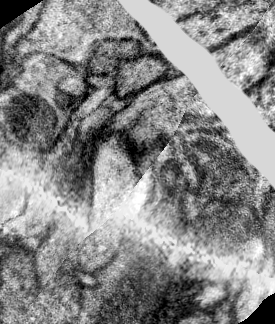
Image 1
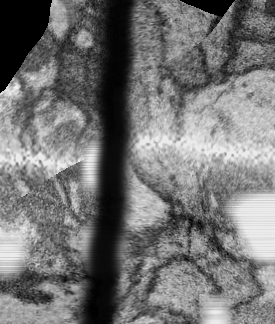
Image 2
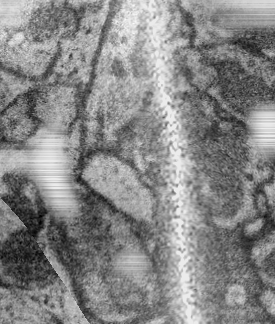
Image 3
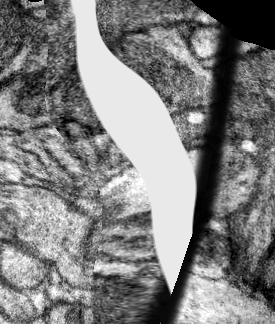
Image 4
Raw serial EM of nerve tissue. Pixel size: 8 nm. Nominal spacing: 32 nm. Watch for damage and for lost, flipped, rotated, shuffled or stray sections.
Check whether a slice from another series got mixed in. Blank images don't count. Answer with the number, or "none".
none

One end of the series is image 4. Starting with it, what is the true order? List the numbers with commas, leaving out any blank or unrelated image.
4, 1, 3, 2

